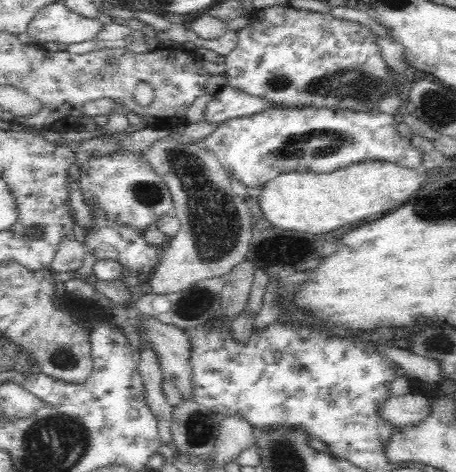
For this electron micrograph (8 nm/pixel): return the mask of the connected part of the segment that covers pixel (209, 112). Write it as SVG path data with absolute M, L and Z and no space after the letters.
M225 83L212 94L205 106L201 120L217 126L232 118L247 116L269 107L275 106L256 96L249 96L246 92Z

